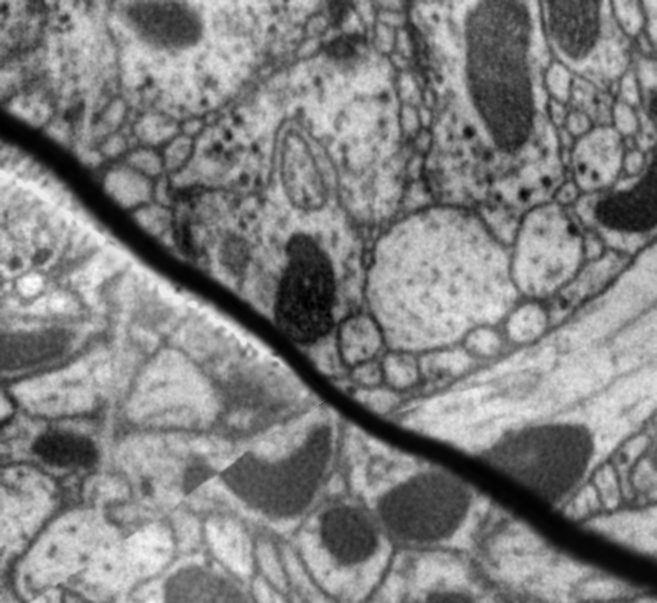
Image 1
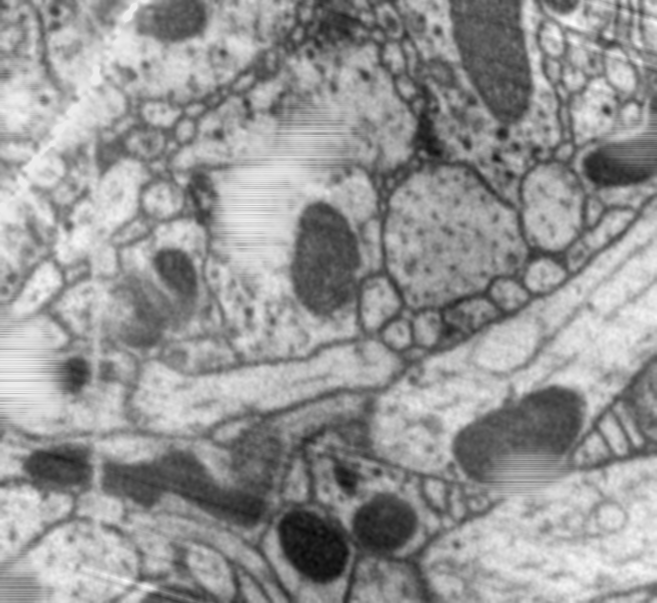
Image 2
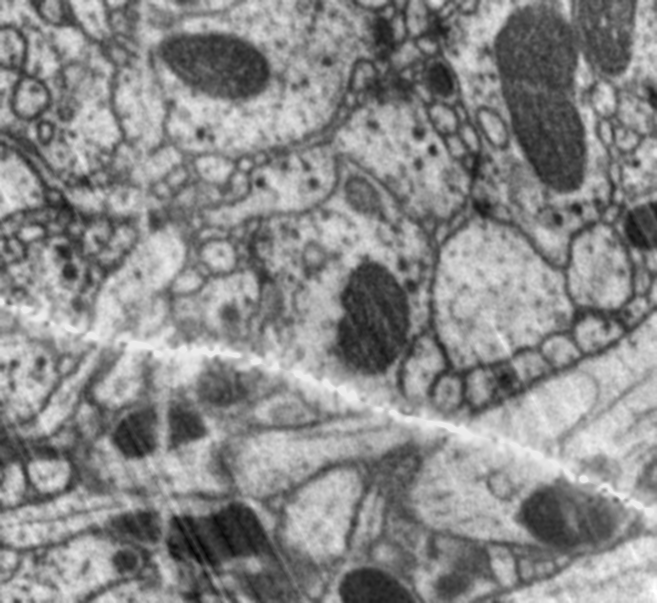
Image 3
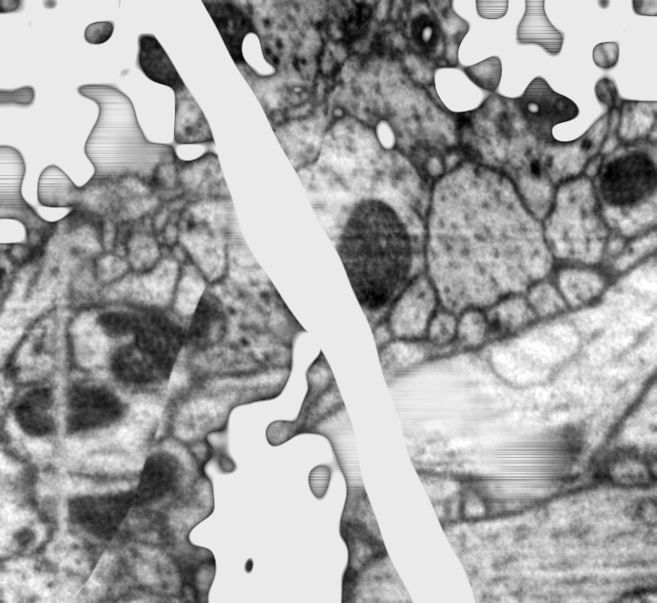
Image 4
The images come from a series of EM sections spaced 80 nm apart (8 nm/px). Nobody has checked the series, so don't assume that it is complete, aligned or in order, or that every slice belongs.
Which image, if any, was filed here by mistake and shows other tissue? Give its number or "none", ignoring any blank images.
none

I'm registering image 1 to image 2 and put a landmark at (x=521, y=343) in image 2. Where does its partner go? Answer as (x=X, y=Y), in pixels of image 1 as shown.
(x=530, y=376)

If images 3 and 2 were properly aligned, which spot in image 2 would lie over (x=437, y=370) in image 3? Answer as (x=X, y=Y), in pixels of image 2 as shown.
(x=388, y=313)

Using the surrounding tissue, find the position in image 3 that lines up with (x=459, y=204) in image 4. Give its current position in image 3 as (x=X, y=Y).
(x=466, y=262)

